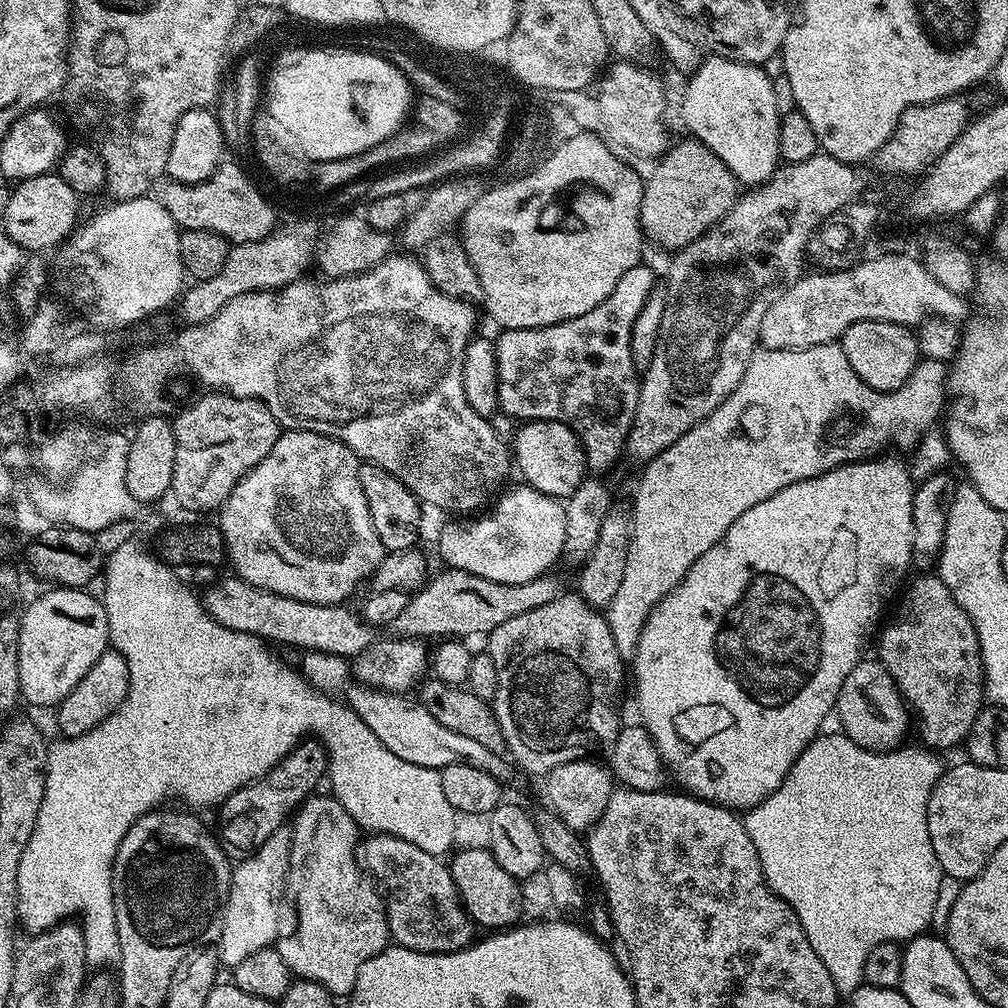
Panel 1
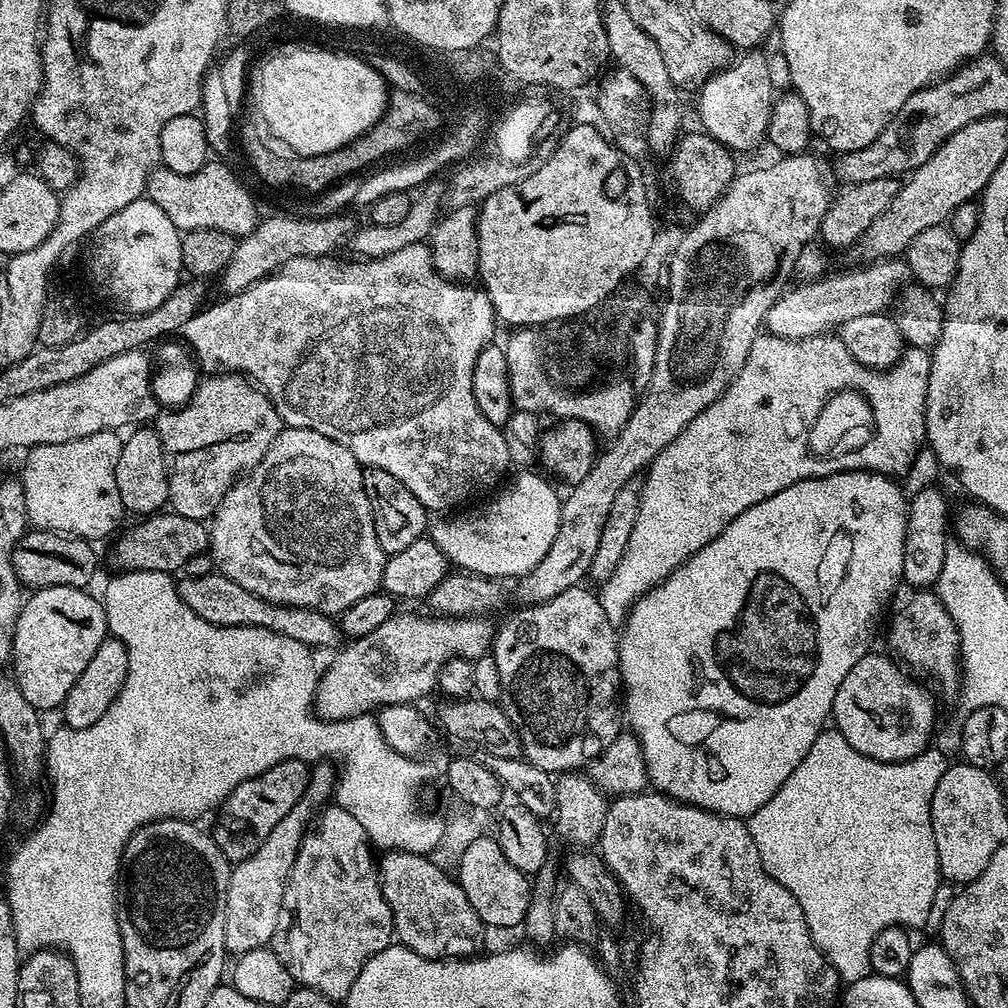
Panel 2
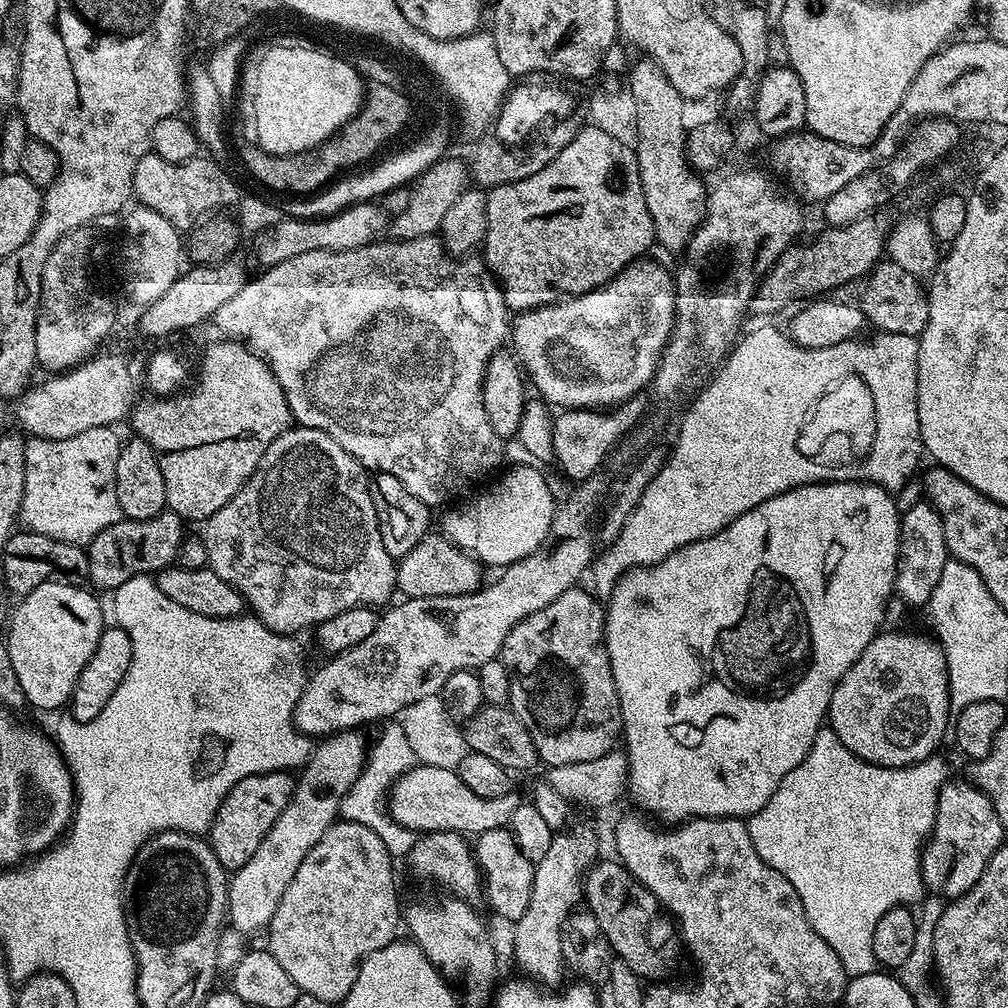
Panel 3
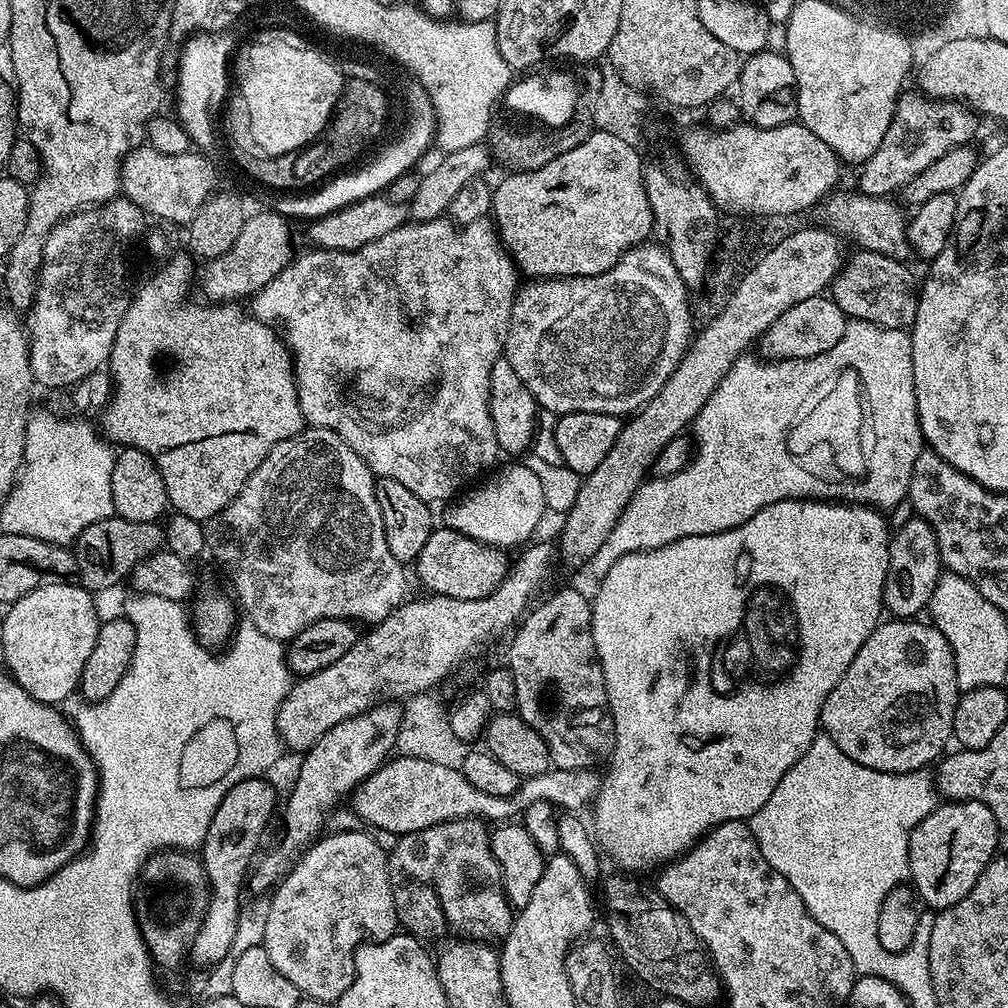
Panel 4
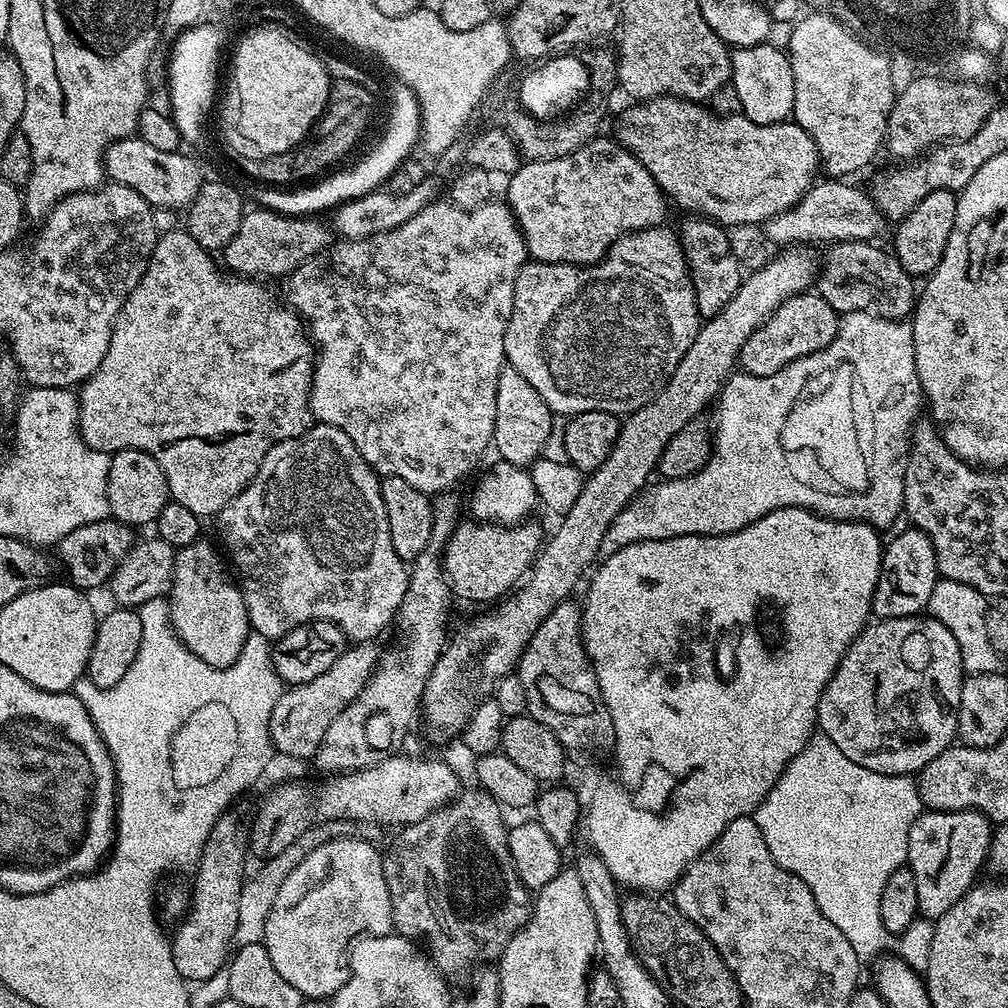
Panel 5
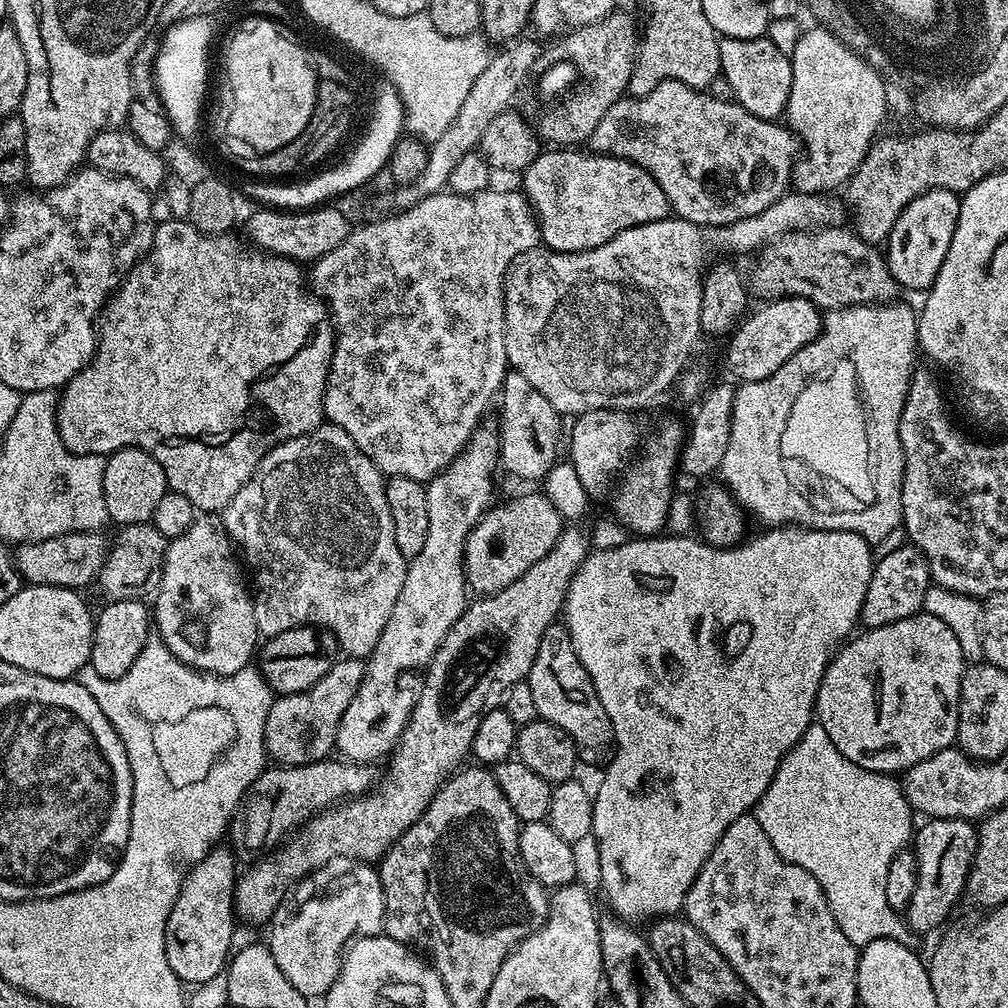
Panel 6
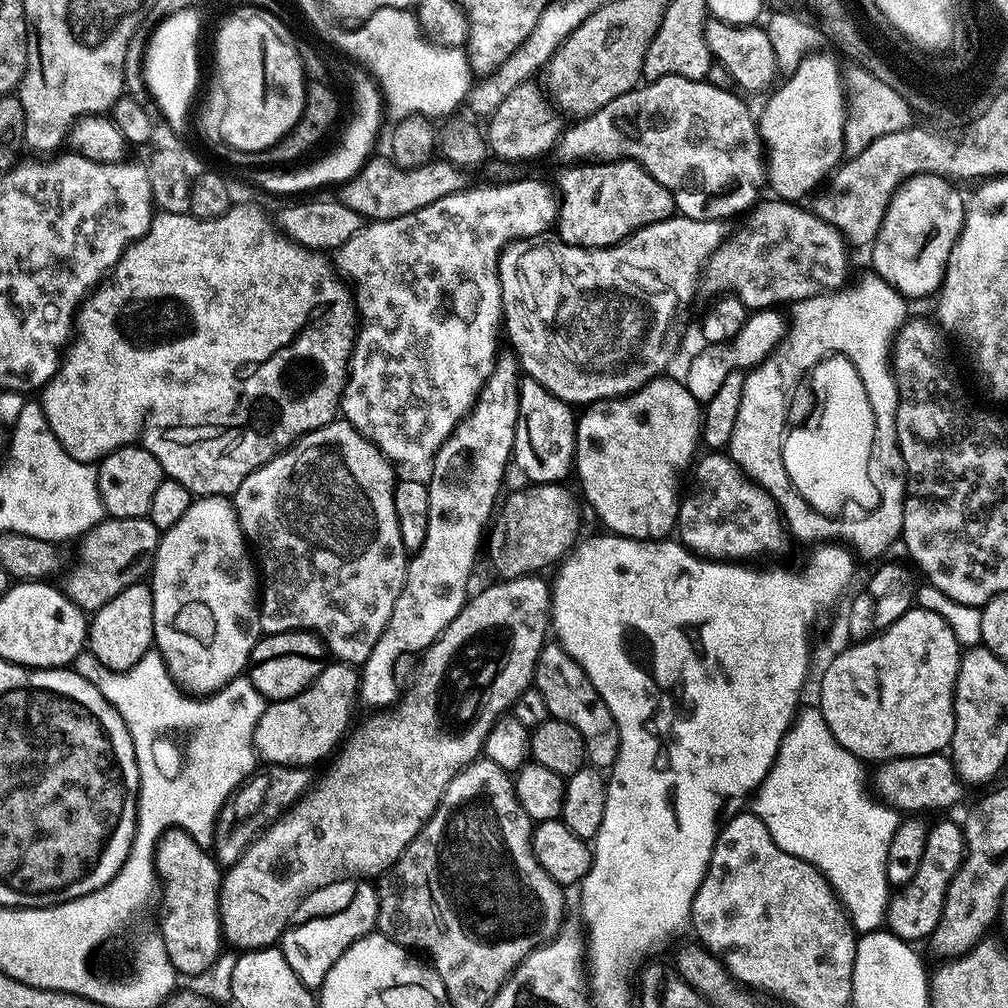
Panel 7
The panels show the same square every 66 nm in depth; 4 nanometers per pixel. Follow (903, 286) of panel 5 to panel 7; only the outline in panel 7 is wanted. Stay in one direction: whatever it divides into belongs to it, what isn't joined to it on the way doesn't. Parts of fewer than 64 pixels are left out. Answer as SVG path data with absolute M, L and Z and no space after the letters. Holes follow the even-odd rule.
M779 198L771 199L765 199L751 209L752 224L746 225L741 232L736 232L733 236L731 233L704 265L702 273L703 287L716 292L712 294L736 296L750 310L784 306L780 304L788 306L797 300L820 296L824 292L835 292L849 279L847 276L850 248L841 232L818 218L815 211L808 209L807 212L806 209L800 208L804 206L799 203Z

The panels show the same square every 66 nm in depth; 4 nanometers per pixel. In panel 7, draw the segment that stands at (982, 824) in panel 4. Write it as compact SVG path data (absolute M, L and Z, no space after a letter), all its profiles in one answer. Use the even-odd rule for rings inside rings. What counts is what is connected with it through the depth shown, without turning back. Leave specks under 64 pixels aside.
M940 820L936 825L933 823L929 827L926 850L922 854L922 862L914 878L910 878L910 882L897 891L900 893L897 896L895 893L888 901L887 931L909 942L927 941L942 918L942 906L946 902L946 892L963 861L963 827L957 821L955 824L952 820Z

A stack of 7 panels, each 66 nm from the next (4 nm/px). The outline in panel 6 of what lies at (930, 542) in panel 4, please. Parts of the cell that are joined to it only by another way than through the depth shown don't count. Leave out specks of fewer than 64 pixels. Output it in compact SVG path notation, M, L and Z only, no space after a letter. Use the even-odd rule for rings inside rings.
M907 542L897 548L889 548L884 557L872 565L870 586L866 586L866 598L862 602L859 623L865 629L886 626L902 618L916 615L924 607L924 599L932 584L932 575L926 558L916 549L915 544Z

